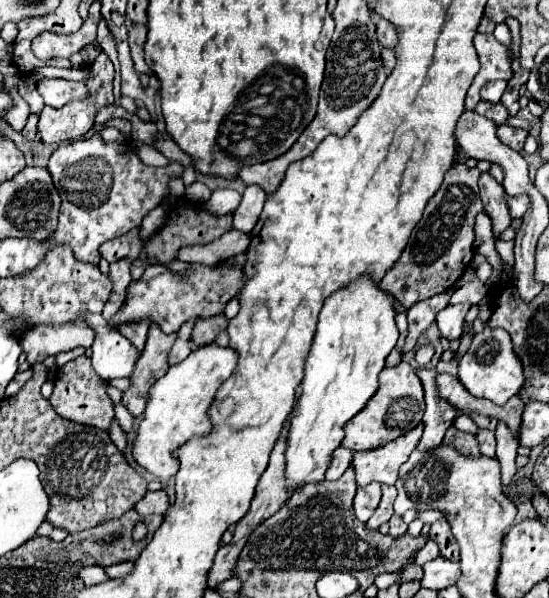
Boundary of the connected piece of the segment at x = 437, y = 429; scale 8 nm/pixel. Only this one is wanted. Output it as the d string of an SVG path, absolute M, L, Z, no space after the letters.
M419 370L417 376L421 378L421 384L425 390L425 404L427 404L425 416L423 416L425 432L417 450L429 452L431 448L437 448L441 444L445 430L453 424L457 416L457 410L439 398L437 388L435 388L435 376L437 376L435 370Z

